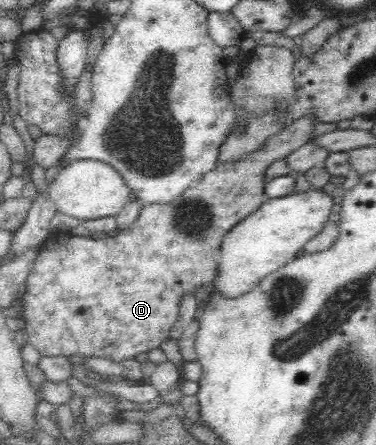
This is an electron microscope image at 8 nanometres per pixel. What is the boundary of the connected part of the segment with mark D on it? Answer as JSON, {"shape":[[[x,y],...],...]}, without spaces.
{"shape":[[[311,115],[302,116],[269,138],[259,150],[235,162],[219,162],[179,198],[165,204],[142,205],[139,218],[115,238],[95,240],[61,231],[50,234],[40,245],[26,279],[27,289],[20,296],[28,342],[45,356],[100,356],[116,363],[160,348],[179,318],[181,298],[195,296],[197,288],[215,282],[219,274],[221,242],[227,231],[263,204],[261,196],[267,167],[309,142],[316,124]]]}

